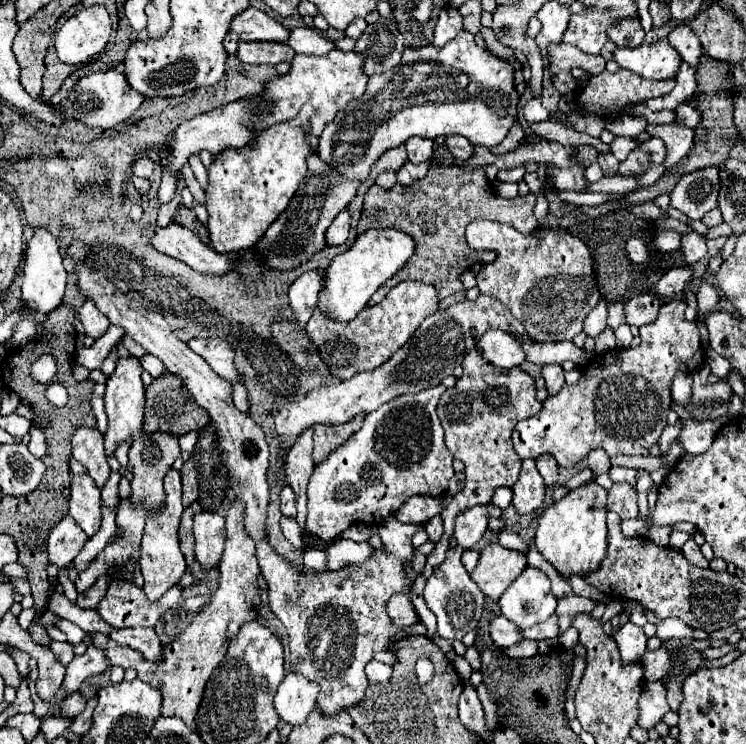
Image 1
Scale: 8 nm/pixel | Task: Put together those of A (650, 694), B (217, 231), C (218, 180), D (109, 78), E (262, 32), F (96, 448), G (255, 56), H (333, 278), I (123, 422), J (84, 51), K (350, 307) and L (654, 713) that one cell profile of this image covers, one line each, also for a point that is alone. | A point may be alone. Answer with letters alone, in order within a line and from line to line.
A L
B C
D
E
F
G
H K
I
J

